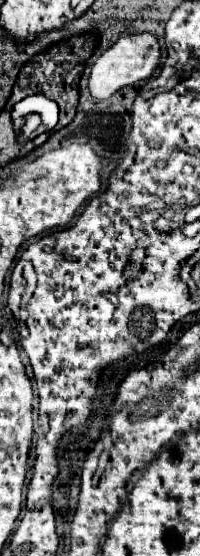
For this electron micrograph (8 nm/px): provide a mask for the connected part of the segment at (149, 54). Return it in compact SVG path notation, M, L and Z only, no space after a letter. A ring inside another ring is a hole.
M131 34L131 36L121 36L107 52L95 58L89 74L89 92L95 100L107 100L111 98L117 90L129 84L137 84L141 80L147 80L153 70L159 64L159 44L153 34Z

